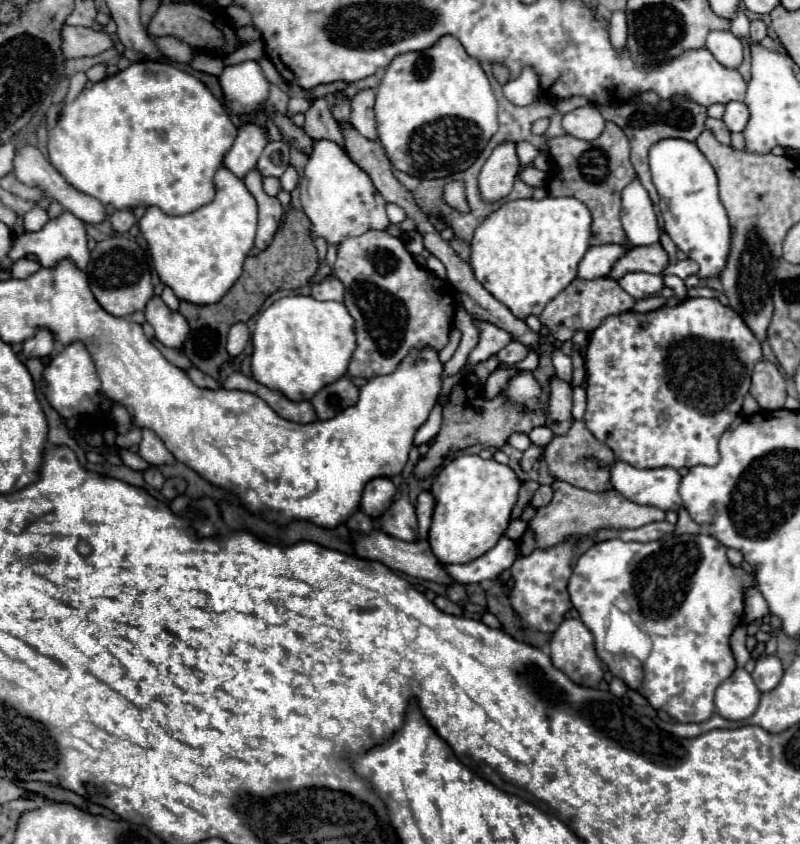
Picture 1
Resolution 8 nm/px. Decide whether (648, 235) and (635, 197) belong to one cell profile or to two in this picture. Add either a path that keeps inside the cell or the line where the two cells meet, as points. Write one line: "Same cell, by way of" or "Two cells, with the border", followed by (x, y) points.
Same cell, by way of (632, 216)

